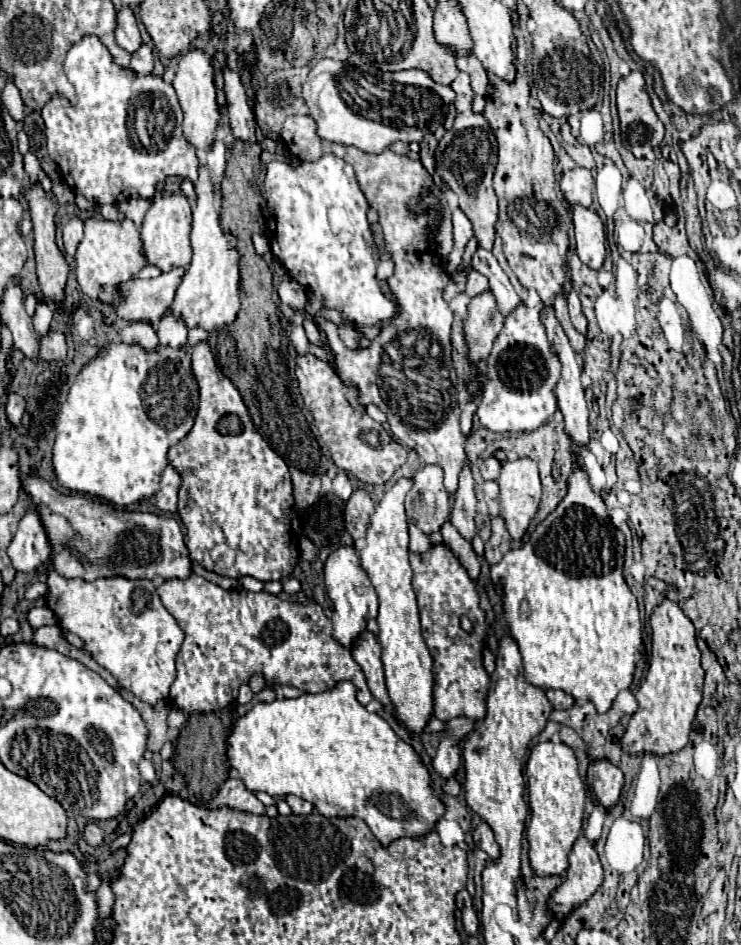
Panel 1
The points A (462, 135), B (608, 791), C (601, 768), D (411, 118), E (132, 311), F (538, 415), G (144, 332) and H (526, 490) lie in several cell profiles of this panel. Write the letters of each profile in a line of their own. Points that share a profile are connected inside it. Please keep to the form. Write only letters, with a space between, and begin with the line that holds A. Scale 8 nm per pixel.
A
B C
D
E
F
G
H

